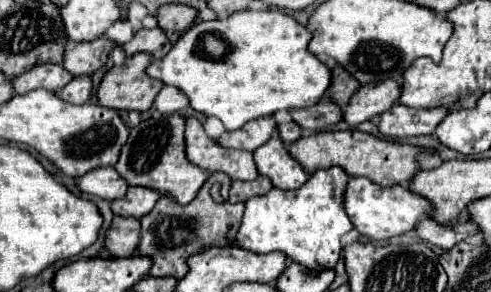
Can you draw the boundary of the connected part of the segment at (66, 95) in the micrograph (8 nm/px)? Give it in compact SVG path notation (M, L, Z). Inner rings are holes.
M74 77L66 87L56 93L62 101L72 105L82 105L92 95L92 79L90 77Z

